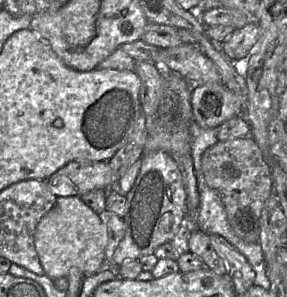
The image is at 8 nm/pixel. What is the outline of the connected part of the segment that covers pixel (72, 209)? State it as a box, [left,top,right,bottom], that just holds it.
[34,196,108,279]

